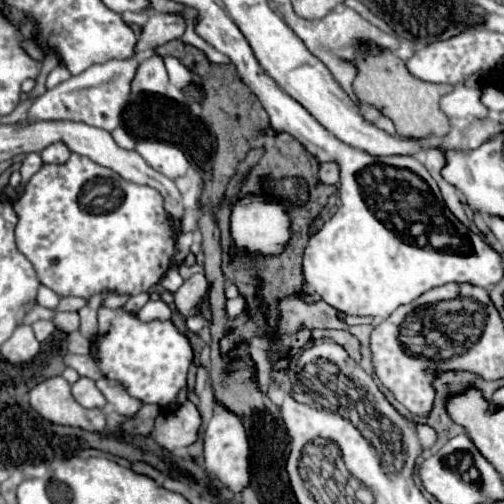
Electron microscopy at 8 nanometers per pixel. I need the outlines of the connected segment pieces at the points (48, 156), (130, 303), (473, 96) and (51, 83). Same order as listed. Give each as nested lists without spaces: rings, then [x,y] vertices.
[[[53,143],[49,145],[47,149],[41,151],[41,157],[43,157],[43,163],[57,163],[57,165],[63,165],[67,159],[69,159],[69,149],[63,145],[63,143]]]
[[[147,292],[141,293],[139,295],[130,297],[129,300],[122,307],[124,309],[127,309],[127,311],[137,312],[149,300],[150,300],[150,297]]]
[[[463,81],[453,85],[453,91],[443,95],[441,109],[449,119],[489,117],[489,109],[481,103],[481,87],[467,87]]]
[[[57,65],[51,73],[49,73],[49,77],[47,77],[47,89],[51,89],[51,87],[57,87],[59,83],[63,83],[63,81],[67,81],[71,77],[71,73],[63,67],[63,65]]]

